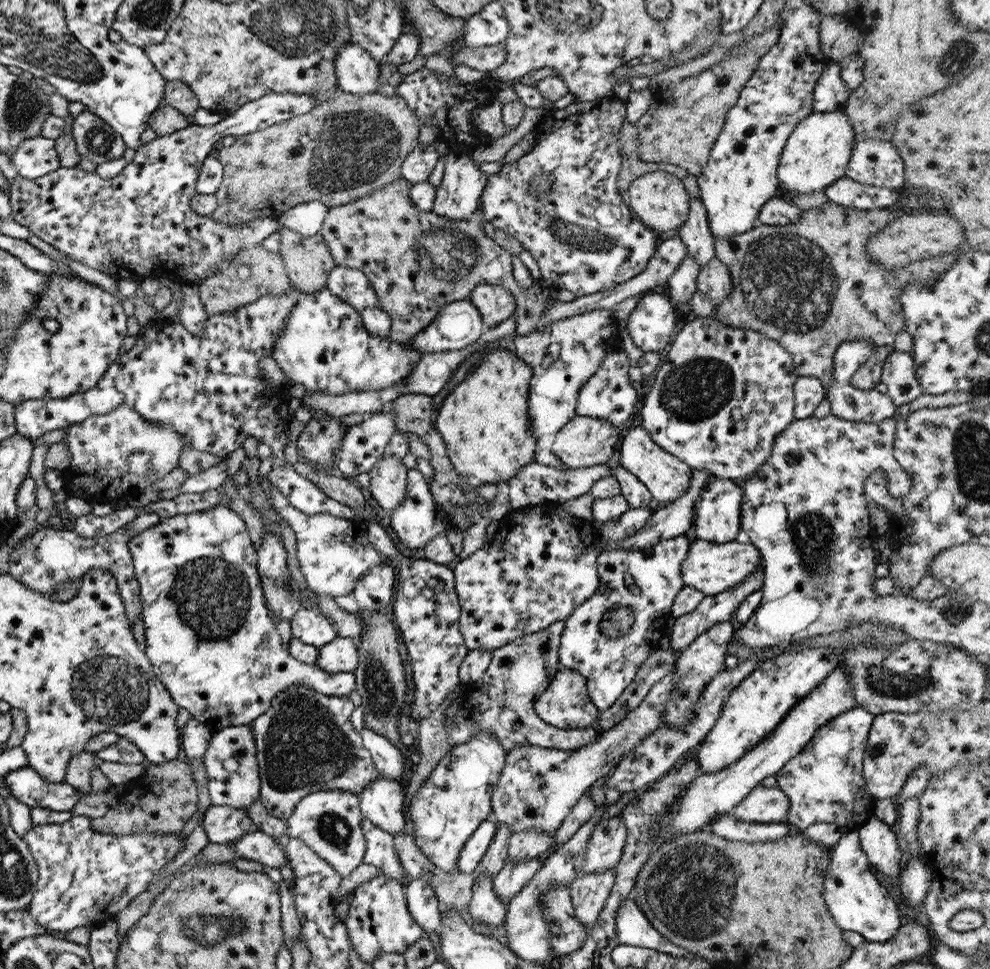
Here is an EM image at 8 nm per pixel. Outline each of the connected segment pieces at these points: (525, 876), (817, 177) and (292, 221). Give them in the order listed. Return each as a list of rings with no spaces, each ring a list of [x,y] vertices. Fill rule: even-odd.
[[[532,859],[521,863],[505,861],[500,872],[494,876],[493,885],[495,893],[506,903],[509,903],[515,894],[523,889],[525,884],[533,877],[541,867],[540,860]]]
[[[842,111],[816,112],[803,118],[790,133],[779,159],[777,179],[780,196],[790,193],[807,195],[823,191],[846,174],[850,163],[855,130],[848,115]]]
[[[319,200],[306,201],[281,213],[278,221],[302,236],[312,236],[323,227],[325,216],[331,208]]]

